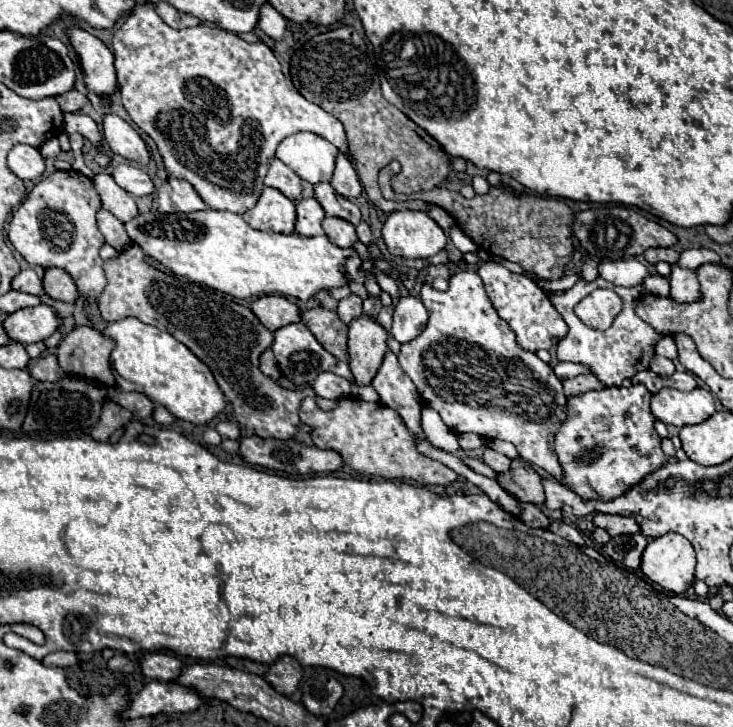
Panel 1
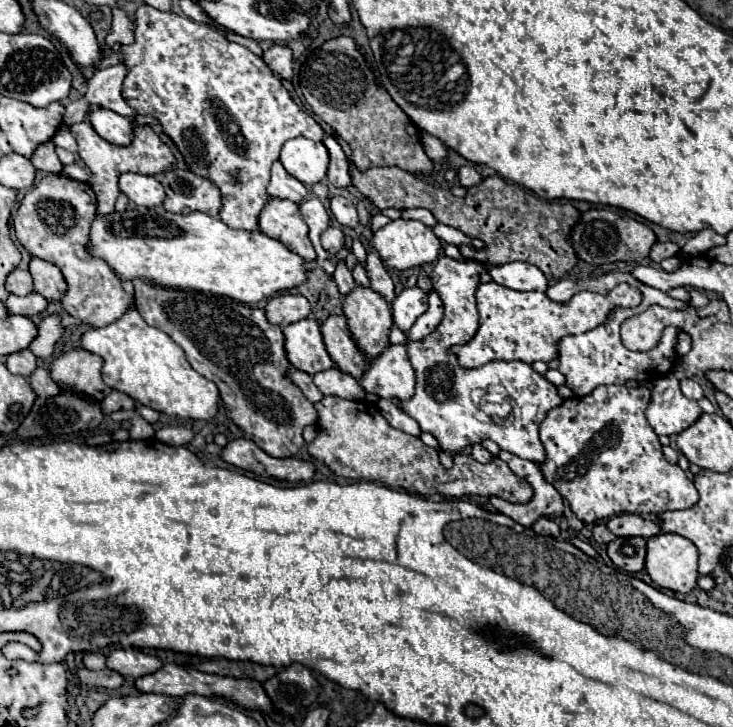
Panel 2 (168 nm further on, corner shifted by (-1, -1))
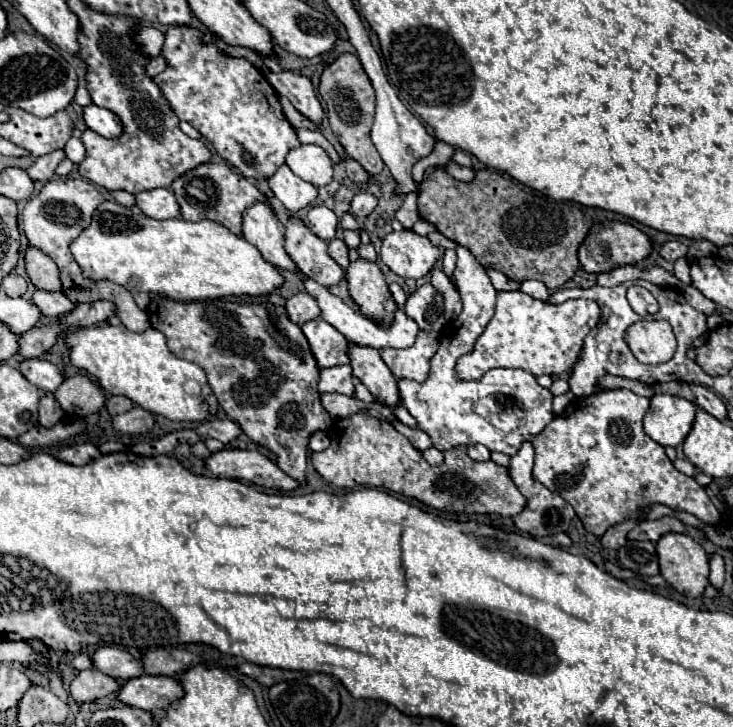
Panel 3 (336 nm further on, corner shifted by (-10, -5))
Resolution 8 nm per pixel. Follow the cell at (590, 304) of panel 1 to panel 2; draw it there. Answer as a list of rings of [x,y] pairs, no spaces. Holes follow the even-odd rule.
[[[492,281],[482,283],[478,287],[476,299],[480,311],[480,327],[476,335],[468,343],[450,348],[450,352],[458,359],[458,365],[462,365],[464,369],[482,367],[488,361],[516,359],[528,365],[536,361],[550,363],[558,357],[558,343],[562,337],[572,333],[584,333],[598,327],[598,323],[606,319],[606,311],[610,311],[610,307],[638,307],[642,301],[642,293],[638,291],[638,287],[622,283],[616,289],[612,289],[610,295],[582,291],[576,293],[568,303],[554,303],[540,291],[522,293]]]

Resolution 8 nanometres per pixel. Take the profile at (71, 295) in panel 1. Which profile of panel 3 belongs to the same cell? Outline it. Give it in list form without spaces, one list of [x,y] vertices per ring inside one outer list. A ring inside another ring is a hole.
[[[35,247],[27,249],[25,257],[25,267],[31,283],[41,289],[41,291],[61,291],[61,277],[59,277],[59,267],[53,263],[51,257],[41,253]]]

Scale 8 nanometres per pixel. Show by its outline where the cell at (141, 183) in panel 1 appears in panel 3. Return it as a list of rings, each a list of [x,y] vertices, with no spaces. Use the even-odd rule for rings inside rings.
[[[151,189],[135,193],[137,207],[153,219],[173,219],[179,217],[179,205],[175,201],[175,195],[169,189]]]

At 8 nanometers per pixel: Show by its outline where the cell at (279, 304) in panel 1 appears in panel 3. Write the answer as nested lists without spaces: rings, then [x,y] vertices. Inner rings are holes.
[[[297,293],[297,295],[289,297],[285,303],[285,309],[287,309],[289,319],[297,325],[303,325],[303,323],[317,319],[321,315],[317,301],[309,293]]]

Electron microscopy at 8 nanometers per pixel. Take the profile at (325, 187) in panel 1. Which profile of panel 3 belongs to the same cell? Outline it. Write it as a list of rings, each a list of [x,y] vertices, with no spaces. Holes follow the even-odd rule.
[[[357,193],[351,201],[351,213],[357,217],[357,221],[363,221],[377,205],[377,197],[371,193]]]

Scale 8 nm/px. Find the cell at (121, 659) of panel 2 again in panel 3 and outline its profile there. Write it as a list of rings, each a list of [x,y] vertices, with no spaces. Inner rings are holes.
[[[101,647],[93,653],[91,659],[101,673],[111,675],[121,681],[141,677],[145,673],[143,663],[137,661],[129,651],[119,649],[119,647]]]

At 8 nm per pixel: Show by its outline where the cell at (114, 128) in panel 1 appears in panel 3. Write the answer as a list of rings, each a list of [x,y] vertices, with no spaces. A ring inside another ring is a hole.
[[[89,105],[89,107],[85,107],[83,117],[85,117],[85,125],[89,129],[93,129],[95,133],[99,133],[101,137],[113,139],[113,137],[119,137],[123,133],[123,125],[121,125],[119,117],[105,107]]]

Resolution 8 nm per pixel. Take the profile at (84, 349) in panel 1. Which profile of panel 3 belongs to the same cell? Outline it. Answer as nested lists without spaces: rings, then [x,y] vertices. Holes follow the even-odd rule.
[[[77,371],[71,377],[65,377],[65,381],[55,391],[55,397],[67,415],[79,417],[97,413],[105,405],[103,389],[81,371]]]

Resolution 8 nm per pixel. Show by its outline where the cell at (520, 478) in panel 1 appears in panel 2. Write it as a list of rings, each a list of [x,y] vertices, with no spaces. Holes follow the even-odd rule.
[[[324,397],[320,403],[316,403],[316,409],[320,415],[318,437],[308,443],[308,453],[312,459],[322,461],[340,477],[378,481],[386,487],[420,493],[424,497],[430,497],[432,493],[442,493],[448,497],[494,495],[510,503],[526,503],[526,499],[532,495],[530,485],[524,479],[518,479],[500,457],[492,457],[490,463],[478,463],[466,453],[456,453],[452,457],[454,465],[446,469],[440,463],[436,449],[424,445],[414,435],[394,429],[380,415],[380,409],[374,403]]]

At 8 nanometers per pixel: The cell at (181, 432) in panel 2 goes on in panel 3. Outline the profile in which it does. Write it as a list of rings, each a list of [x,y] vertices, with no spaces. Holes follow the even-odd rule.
[[[219,417],[201,423],[195,431],[203,441],[205,439],[219,439],[223,443],[229,443],[231,439],[235,439],[241,433],[239,425],[235,425],[231,419],[219,419]]]

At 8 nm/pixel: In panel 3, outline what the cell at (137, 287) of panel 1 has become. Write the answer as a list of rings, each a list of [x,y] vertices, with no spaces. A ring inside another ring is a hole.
[[[153,295],[149,307],[149,321],[167,337],[169,349],[187,361],[197,363],[205,373],[207,381],[219,399],[225,413],[239,423],[243,433],[255,443],[277,455],[277,465],[297,481],[305,481],[305,465],[309,453],[309,439],[319,429],[329,429],[331,417],[319,401],[317,381],[319,369],[309,349],[309,343],[299,329],[291,323],[287,315],[271,315],[263,305],[257,303],[235,303],[227,299],[215,301],[173,301]]]

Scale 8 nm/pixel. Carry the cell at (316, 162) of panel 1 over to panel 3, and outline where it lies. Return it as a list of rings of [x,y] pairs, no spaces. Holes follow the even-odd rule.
[[[299,145],[289,151],[287,165],[295,175],[315,187],[323,187],[333,179],[333,163],[319,145]]]

